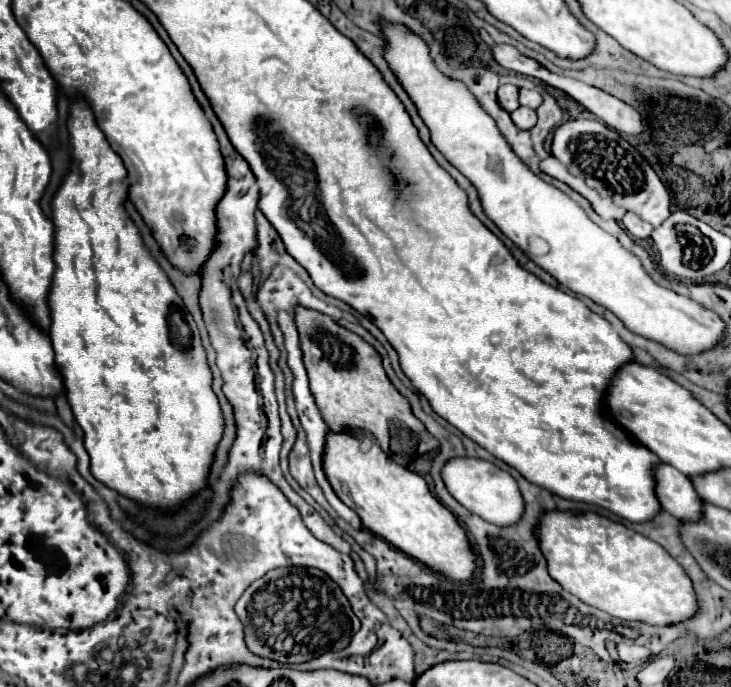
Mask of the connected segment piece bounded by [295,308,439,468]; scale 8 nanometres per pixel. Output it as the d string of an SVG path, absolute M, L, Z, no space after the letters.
M299 308L295 316L303 362L309 374L309 388L319 404L319 412L333 432L371 432L379 446L401 466L409 466L415 458L437 450L439 442L427 432L423 422L415 418L411 404L387 378L379 352L361 336L337 326L329 316Z

